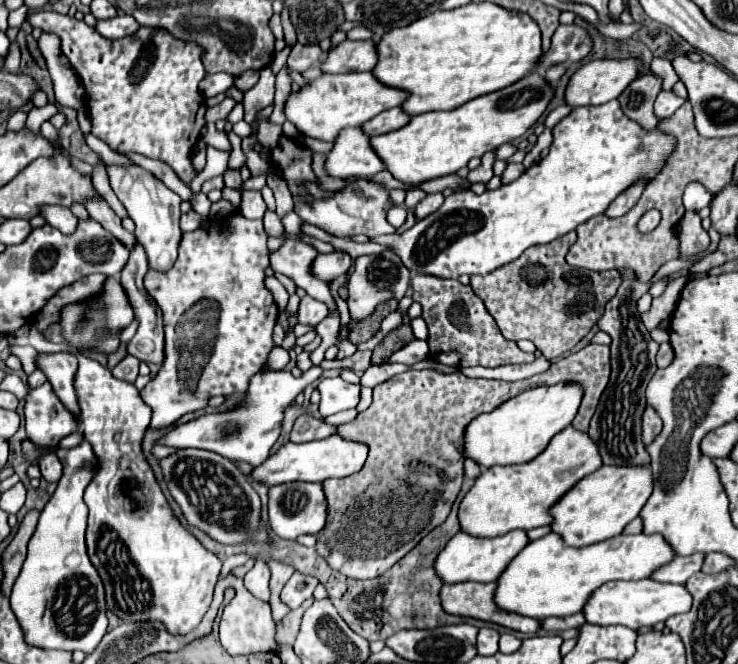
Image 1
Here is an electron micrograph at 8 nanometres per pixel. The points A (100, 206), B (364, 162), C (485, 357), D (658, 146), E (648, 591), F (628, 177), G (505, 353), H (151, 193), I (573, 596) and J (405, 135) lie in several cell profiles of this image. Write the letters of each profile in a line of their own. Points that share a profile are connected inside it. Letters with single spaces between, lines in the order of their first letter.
A
B
C G
D F
E
H
I
J

